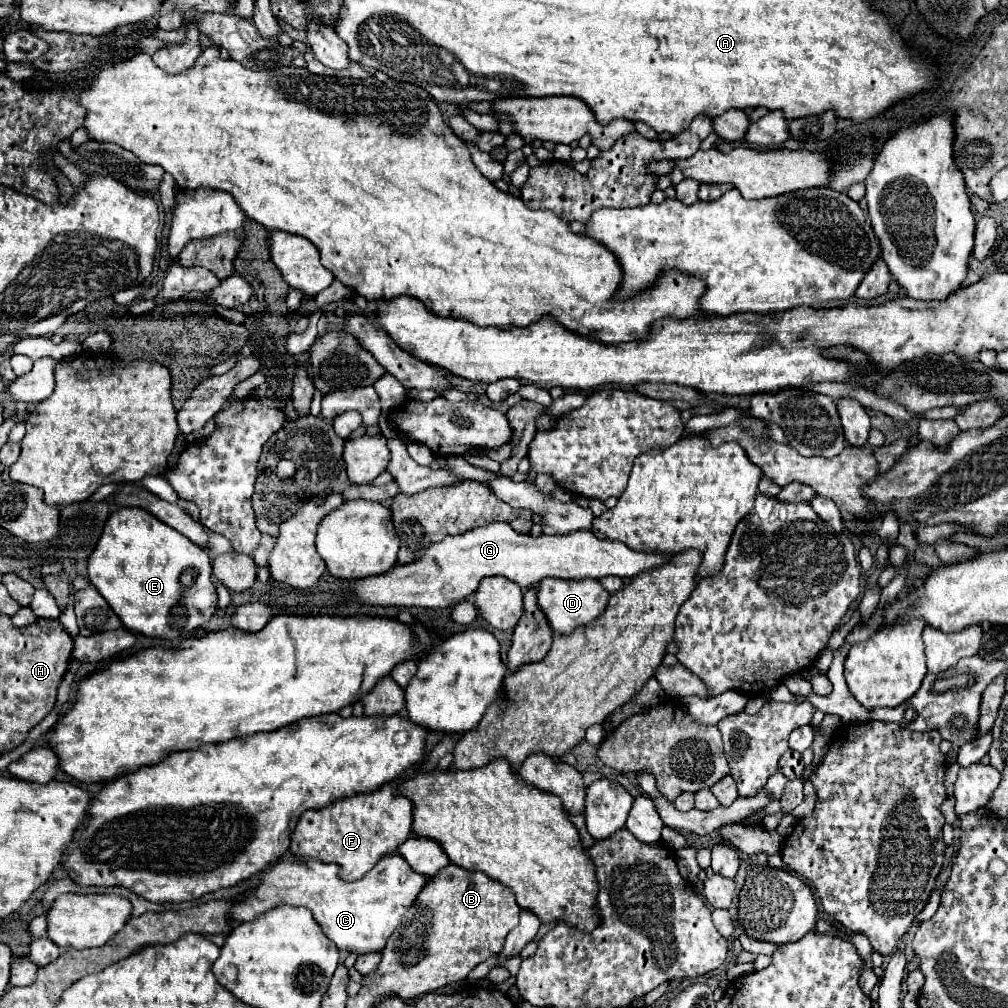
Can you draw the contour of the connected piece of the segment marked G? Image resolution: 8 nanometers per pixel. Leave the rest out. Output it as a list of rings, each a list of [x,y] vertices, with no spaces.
[[[493,522],[483,528],[469,530],[461,536],[447,536],[443,542],[433,544],[425,556],[417,562],[405,564],[405,566],[395,566],[385,574],[379,576],[369,576],[363,580],[353,582],[353,590],[357,596],[367,602],[367,604],[379,604],[379,606],[421,606],[421,608],[449,608],[455,606],[457,602],[465,600],[471,592],[477,590],[479,582],[487,576],[505,576],[513,582],[517,582],[521,588],[537,586],[545,576],[555,576],[555,578],[567,578],[567,580],[577,580],[577,578],[603,578],[603,576],[619,576],[619,578],[633,578],[641,570],[651,570],[653,566],[661,566],[667,562],[669,556],[665,554],[645,554],[645,552],[635,552],[627,548],[621,542],[613,540],[599,540],[591,530],[579,530],[579,532],[569,532],[569,534],[541,534],[533,538],[531,534],[517,534],[509,524],[505,522]]]

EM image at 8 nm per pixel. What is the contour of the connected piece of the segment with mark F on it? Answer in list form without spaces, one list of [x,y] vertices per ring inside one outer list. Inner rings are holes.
[[[385,784],[375,792],[337,800],[323,810],[305,812],[291,836],[291,852],[301,858],[319,858],[341,866],[341,878],[353,882],[365,876],[383,856],[395,854],[397,846],[411,834],[413,804],[397,796],[397,784]],[[363,796],[363,798],[361,798]]]

